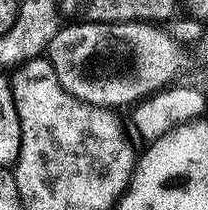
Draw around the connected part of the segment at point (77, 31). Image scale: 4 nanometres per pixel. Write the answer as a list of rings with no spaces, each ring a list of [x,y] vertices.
[[[76,22],[60,25],[45,51],[60,85],[77,100],[91,106],[134,107],[148,95],[166,90],[183,70],[183,50],[175,38],[163,31],[164,27],[150,22]]]

